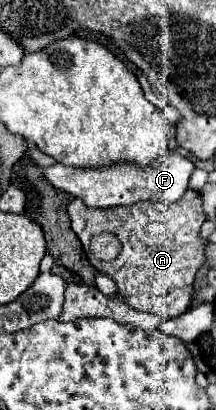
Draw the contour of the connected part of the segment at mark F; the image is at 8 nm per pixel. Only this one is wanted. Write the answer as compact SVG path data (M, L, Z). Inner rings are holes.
M170 153L166 157L154 159L146 167L134 165L134 163L130 165L126 161L120 161L108 167L98 167L98 169L64 167L56 163L54 167L48 167L42 173L56 189L66 191L74 197L80 197L88 207L122 207L122 205L134 205L138 201L160 201L160 203L178 201L188 189L192 171L194 171L194 163L188 157Z

